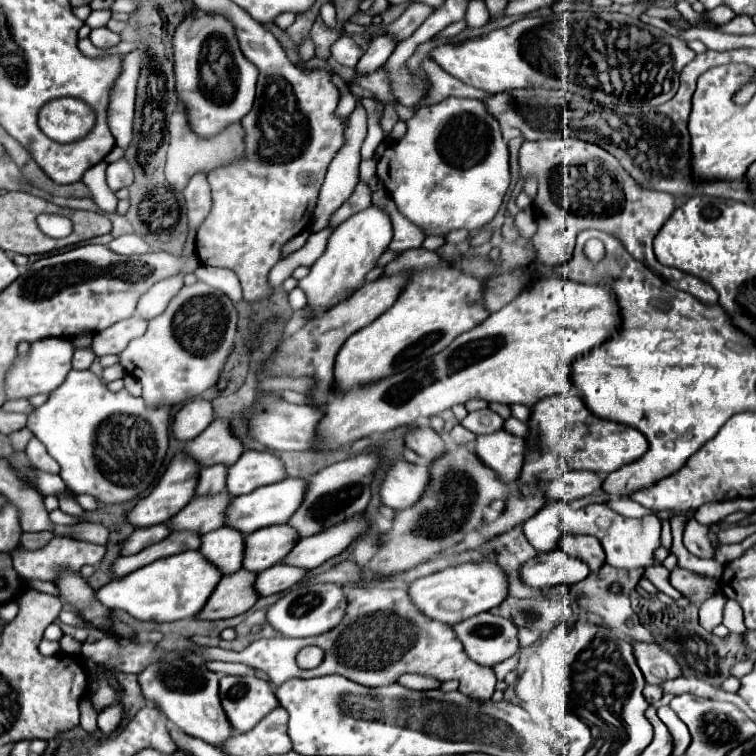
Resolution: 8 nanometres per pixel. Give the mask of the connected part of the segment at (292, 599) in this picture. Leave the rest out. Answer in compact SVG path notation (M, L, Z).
M314 583L314 585L298 585L286 591L274 605L266 611L266 621L280 631L284 637L312 637L334 629L346 611L346 597L340 585L334 583Z

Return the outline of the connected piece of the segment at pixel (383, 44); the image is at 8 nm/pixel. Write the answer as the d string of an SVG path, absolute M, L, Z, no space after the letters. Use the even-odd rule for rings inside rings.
M388 35L374 37L374 41L370 41L368 49L364 51L364 55L360 57L360 61L356 65L358 75L368 75L368 73L380 69L388 61L392 51L396 49L396 43L398 41L394 37L388 37Z

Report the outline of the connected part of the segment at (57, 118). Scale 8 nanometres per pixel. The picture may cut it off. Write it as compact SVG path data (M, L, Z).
M52 99L38 113L38 127L56 143L78 141L86 137L94 125L96 113L82 99Z

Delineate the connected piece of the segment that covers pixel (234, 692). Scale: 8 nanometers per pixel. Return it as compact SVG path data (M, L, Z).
M222 677L220 701L224 713L236 733L250 731L262 717L266 717L278 699L270 689L270 683L260 677Z

